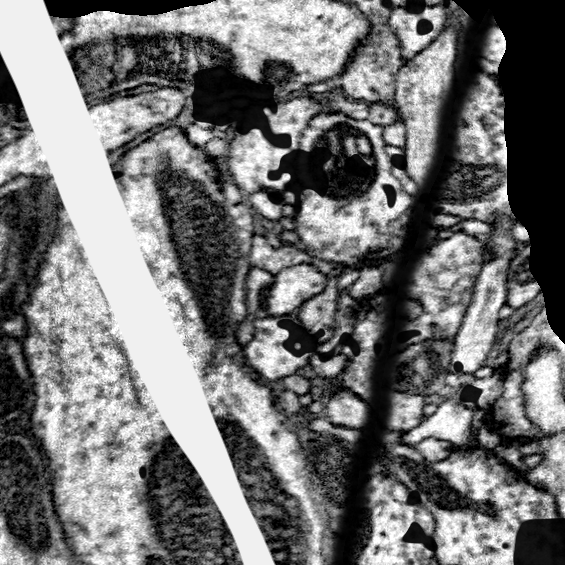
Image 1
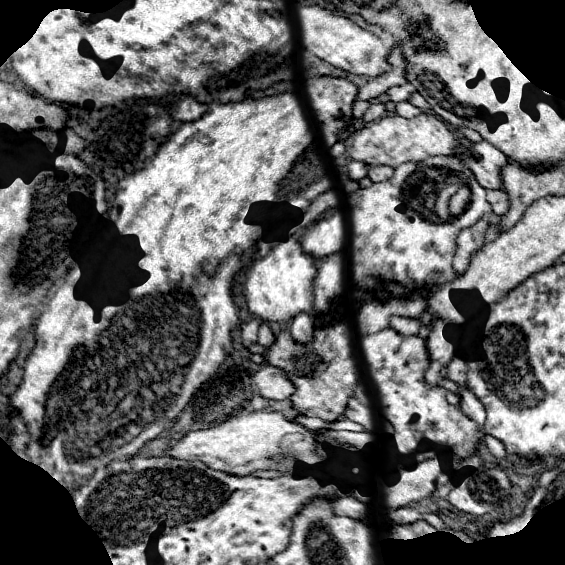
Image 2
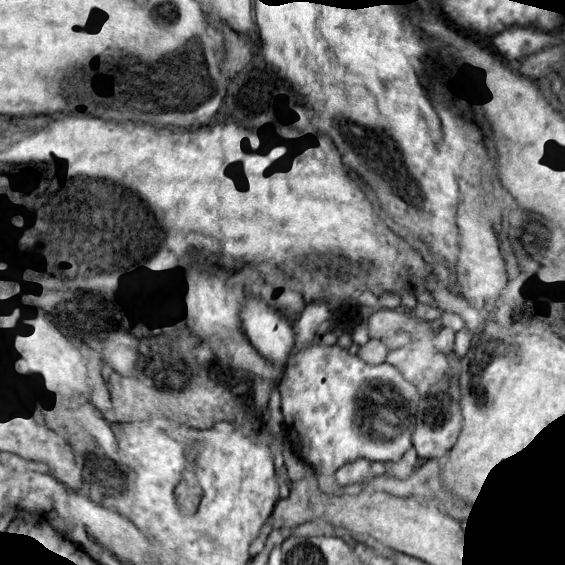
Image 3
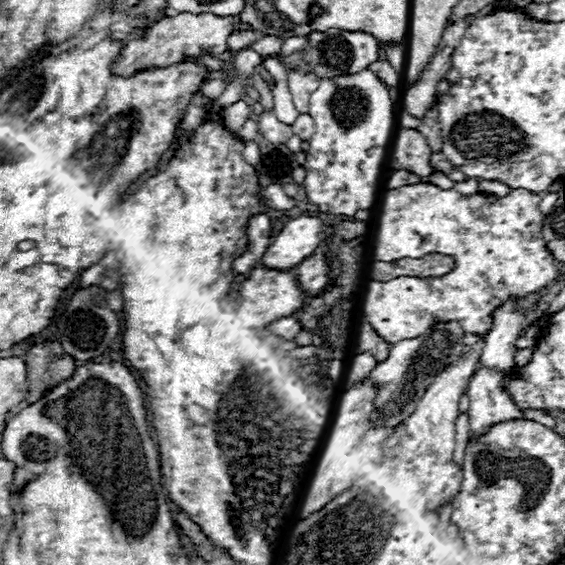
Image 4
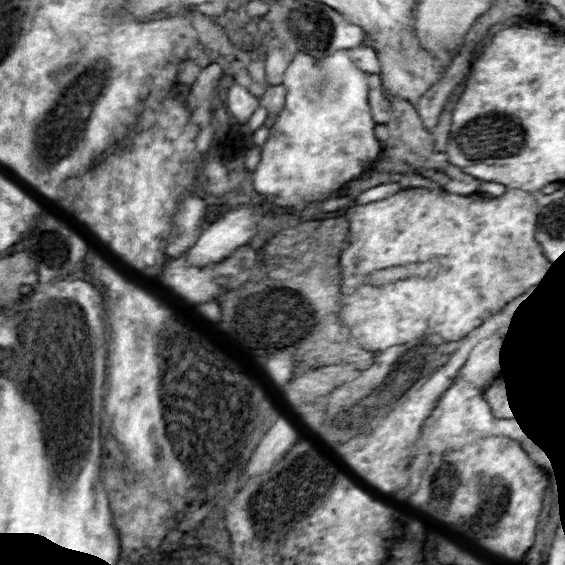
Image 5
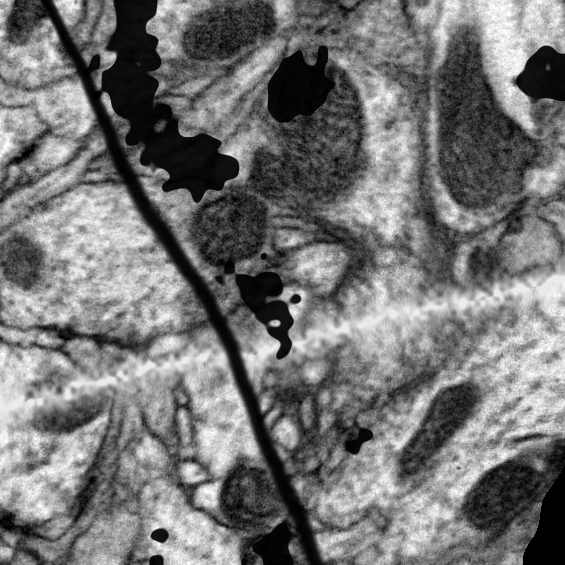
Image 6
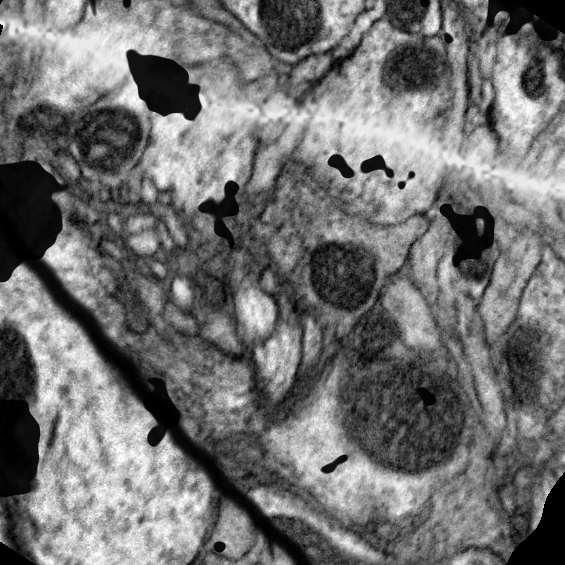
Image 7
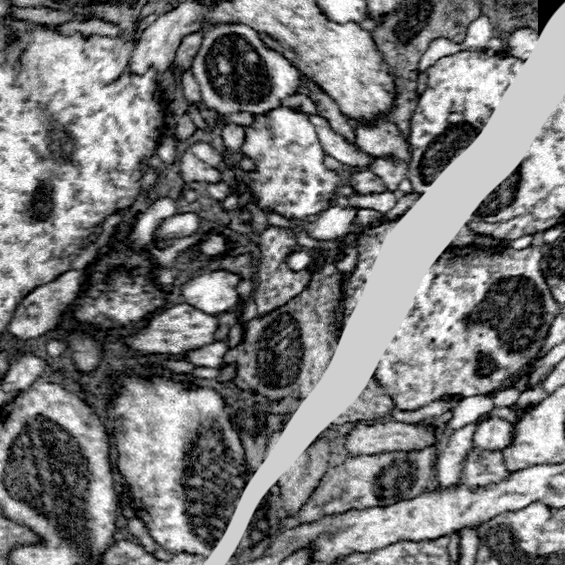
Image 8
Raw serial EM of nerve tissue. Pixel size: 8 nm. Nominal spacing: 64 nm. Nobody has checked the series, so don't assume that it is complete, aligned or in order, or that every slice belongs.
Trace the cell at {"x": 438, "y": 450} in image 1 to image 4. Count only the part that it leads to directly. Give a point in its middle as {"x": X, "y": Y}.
{"x": 463, "y": 419}

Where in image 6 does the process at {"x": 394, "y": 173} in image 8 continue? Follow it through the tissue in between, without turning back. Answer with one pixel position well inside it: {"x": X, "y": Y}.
{"x": 130, "y": 423}

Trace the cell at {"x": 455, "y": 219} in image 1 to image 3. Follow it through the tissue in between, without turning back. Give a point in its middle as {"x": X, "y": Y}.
{"x": 278, "y": 536}

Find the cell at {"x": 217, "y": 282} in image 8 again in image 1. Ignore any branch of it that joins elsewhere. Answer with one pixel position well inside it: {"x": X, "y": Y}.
{"x": 297, "y": 284}

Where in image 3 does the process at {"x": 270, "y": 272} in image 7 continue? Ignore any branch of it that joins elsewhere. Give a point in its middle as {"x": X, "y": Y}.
{"x": 171, "y": 388}

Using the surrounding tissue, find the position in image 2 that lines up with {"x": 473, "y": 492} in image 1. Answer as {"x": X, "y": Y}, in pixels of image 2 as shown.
{"x": 344, "y": 557}

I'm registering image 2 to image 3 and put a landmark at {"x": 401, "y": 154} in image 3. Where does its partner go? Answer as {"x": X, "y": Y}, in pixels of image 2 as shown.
{"x": 273, "y": 50}

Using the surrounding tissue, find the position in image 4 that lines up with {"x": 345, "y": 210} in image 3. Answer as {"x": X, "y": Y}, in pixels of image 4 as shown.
{"x": 161, "y": 194}

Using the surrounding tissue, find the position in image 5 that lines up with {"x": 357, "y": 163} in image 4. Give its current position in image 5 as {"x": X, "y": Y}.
{"x": 320, "y": 149}

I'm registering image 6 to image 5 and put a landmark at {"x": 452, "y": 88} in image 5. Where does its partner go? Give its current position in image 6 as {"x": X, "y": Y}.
{"x": 110, "y": 453}

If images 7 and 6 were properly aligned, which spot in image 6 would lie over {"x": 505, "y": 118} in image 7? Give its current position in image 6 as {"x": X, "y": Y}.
{"x": 16, "y": 142}

